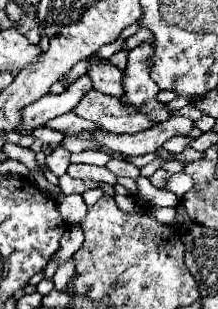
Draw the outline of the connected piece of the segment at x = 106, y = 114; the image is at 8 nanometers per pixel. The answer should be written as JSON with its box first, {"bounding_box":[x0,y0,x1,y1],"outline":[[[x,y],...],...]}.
{"bounding_box":[74,90,154,134],"outline":[[[90,90],[90,94],[82,98],[74,112],[114,134],[136,134],[154,126],[148,114],[144,114],[136,106],[124,104],[122,100],[106,96],[98,90]]]}

